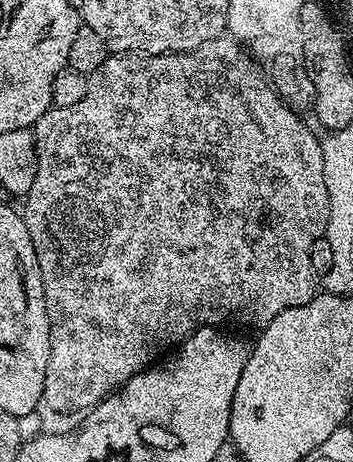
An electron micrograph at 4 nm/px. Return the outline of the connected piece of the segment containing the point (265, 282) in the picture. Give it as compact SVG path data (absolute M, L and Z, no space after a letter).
M222 37L199 45L199 49L172 51L169 55L110 53L103 61L103 65L99 65L99 69L95 69L95 73L89 76L87 94L83 96L83 101L78 101L76 105L67 105L66 107L52 106L47 113L43 113L43 117L39 117L37 123L33 124L31 130L37 146L37 176L35 177L35 185L31 185L28 195L24 196L25 211L23 210L23 218L27 225L27 233L31 233L31 245L35 245L35 257L39 261L39 273L43 277L43 297L47 305L47 321L51 333L51 357L47 361L47 377L45 378L43 397L41 398L42 404L46 408L49 406L53 411L88 412L97 404L102 403L108 395L112 395L118 387L123 386L131 377L135 377L146 367L154 366L162 356L172 352L174 348L184 343L186 337L193 334L194 331L198 331L199 328L224 328L229 325L225 323L238 323L241 327L260 329L275 317L279 317L279 313L283 313L283 309L298 307L313 299L315 294L315 288L313 288L315 274L311 265L311 249L315 241L324 236L325 226L329 224L329 198L327 197L327 181L323 173L322 140L317 139L316 133L318 134L318 132L312 126L309 128L297 115L300 114L277 94L265 72L261 70L257 60L249 54L248 50L238 43L236 39Z

